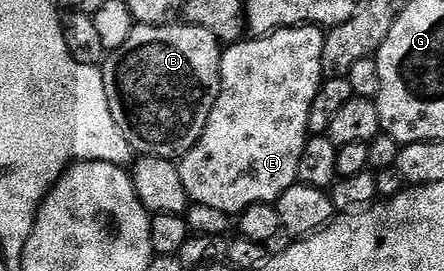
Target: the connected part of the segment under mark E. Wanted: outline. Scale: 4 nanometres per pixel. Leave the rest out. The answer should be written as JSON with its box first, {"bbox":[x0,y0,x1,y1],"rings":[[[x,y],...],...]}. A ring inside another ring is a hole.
{"bbox":[178,26,326,216],"rings":[[[287,26],[281,30],[273,30],[271,34],[252,36],[247,40],[231,43],[220,55],[220,95],[210,112],[210,120],[206,120],[206,128],[202,136],[190,148],[188,153],[179,159],[178,165],[182,184],[186,184],[189,199],[195,204],[207,204],[209,208],[218,208],[218,212],[226,212],[229,216],[238,216],[246,208],[259,202],[275,203],[286,192],[286,188],[297,185],[299,176],[299,161],[302,160],[304,146],[309,140],[308,121],[310,108],[314,104],[314,96],[320,90],[320,83],[326,77],[326,63],[324,61],[325,31],[318,26]]]}

